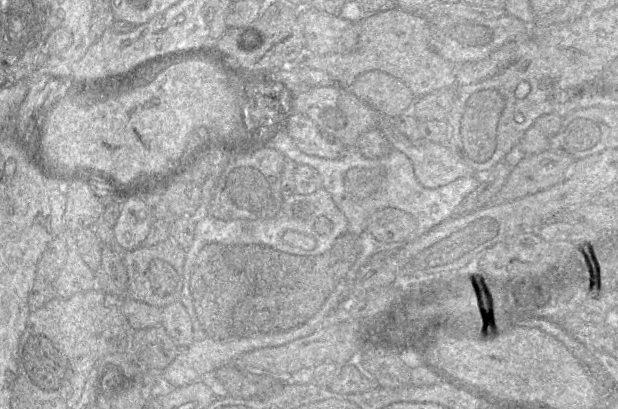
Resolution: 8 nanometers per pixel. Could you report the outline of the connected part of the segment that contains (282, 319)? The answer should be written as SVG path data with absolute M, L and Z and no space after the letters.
M348 231L336 239L328 252L317 256L292 255L258 244L226 247L228 263L243 275L248 283L248 294L235 306L232 313L232 335L238 337L287 331L308 321L352 268L360 251L358 236Z

